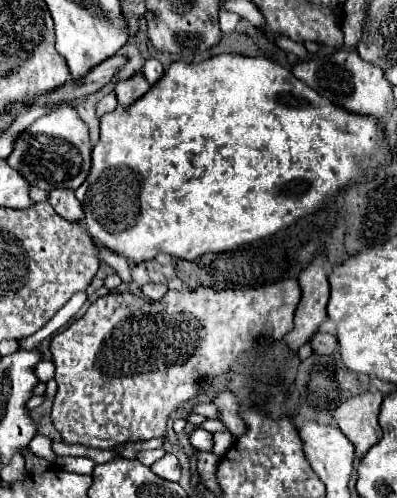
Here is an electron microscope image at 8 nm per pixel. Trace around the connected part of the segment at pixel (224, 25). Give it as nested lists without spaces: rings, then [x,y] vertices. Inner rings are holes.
[[[221,12],[221,16],[219,16],[221,30],[223,32],[231,32],[239,24],[239,20],[241,20],[241,16],[235,14],[235,12]]]

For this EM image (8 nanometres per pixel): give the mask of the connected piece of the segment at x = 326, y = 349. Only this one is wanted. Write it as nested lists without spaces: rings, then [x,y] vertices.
[[[317,332],[311,340],[311,348],[313,348],[313,354],[331,354],[333,350],[337,350],[337,338],[333,334]]]

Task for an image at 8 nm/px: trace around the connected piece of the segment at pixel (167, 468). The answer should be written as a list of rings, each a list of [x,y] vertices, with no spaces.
[[[165,454],[161,460],[157,460],[151,470],[165,478],[165,480],[171,480],[171,482],[179,482],[181,478],[181,466],[179,466],[179,460],[173,456],[173,454]]]

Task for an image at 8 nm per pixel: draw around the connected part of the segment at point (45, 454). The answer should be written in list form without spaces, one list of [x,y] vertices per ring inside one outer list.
[[[37,434],[37,436],[31,440],[29,450],[31,450],[33,456],[41,456],[41,458],[47,458],[47,460],[51,460],[51,462],[55,462],[55,458],[57,458],[57,456],[53,454],[53,450],[51,450],[51,438],[41,436],[41,434]]]

